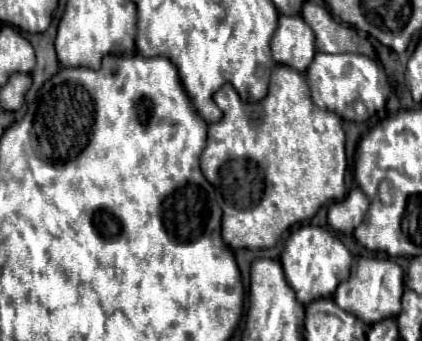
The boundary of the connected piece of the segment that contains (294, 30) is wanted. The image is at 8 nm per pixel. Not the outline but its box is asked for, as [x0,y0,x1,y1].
[272,16,316,72]

